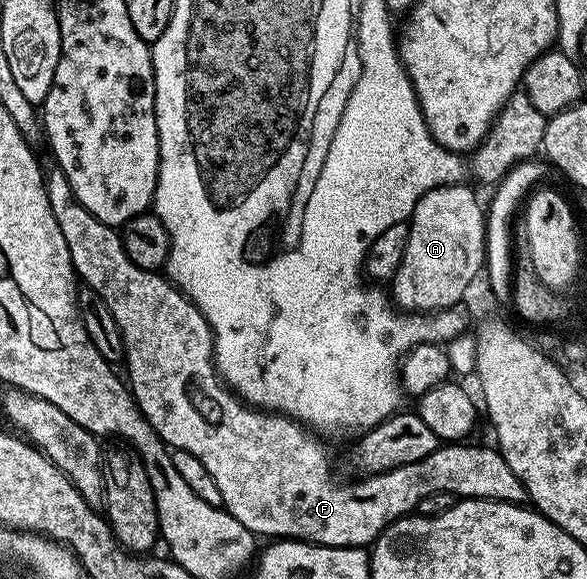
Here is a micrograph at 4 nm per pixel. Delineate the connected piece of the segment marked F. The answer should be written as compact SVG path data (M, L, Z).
M57 167L51 169L45 178L52 215L56 215L60 231L64 231L64 243L68 243L74 271L81 284L96 291L96 295L108 303L108 311L116 315L126 344L124 366L130 372L128 388L134 394L138 410L171 450L188 451L208 467L208 475L212 475L220 490L221 508L240 519L248 531L259 538L308 541L311 545L353 549L373 546L379 533L392 522L413 514L420 499L428 495L452 493L458 499L507 501L513 505L521 505L527 500L524 483L516 479L512 467L508 467L497 448L484 449L471 443L446 443L416 463L401 465L386 473L371 473L347 485L337 481L330 474L330 453L322 442L325 440L293 417L253 408L231 392L220 380L214 364L214 334L202 312L161 272L136 267L124 251L119 230L100 223L100 219L93 217L83 205L68 199L71 191L64 171Z

